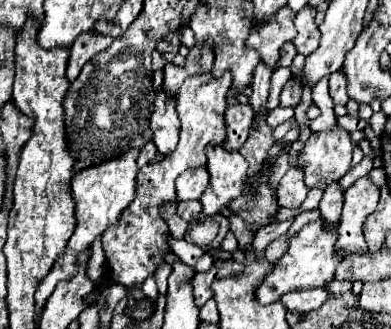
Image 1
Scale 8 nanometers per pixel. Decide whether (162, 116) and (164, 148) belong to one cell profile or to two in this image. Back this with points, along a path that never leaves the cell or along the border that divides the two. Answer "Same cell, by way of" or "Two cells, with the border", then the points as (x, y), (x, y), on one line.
Same cell, by way of (169, 139)

